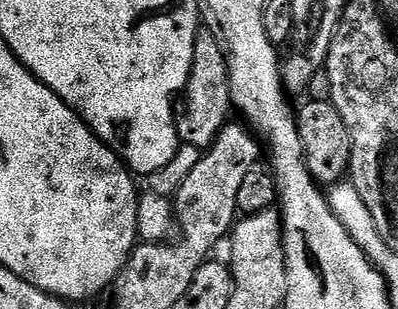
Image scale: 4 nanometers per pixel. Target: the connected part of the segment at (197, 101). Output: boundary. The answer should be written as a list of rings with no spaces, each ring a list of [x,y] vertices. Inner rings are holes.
[[[212,30],[198,31],[195,38],[195,54],[191,62],[191,74],[185,83],[185,116],[178,115],[177,138],[181,144],[190,144],[202,150],[209,147],[230,119],[233,99],[229,89],[229,64],[225,60],[225,49]]]

